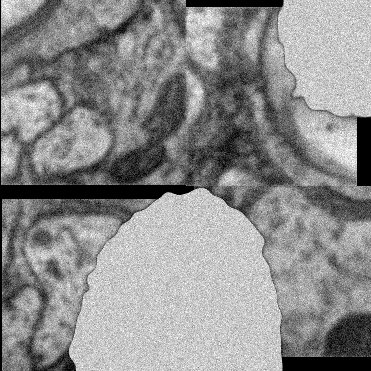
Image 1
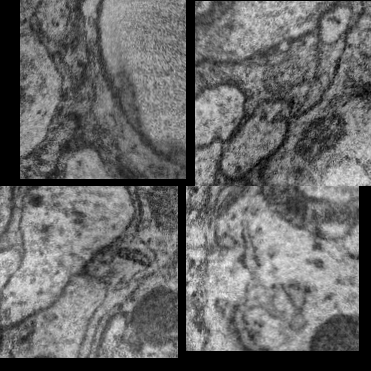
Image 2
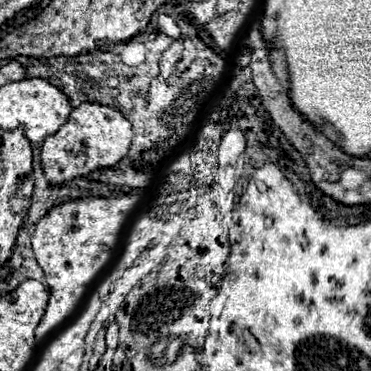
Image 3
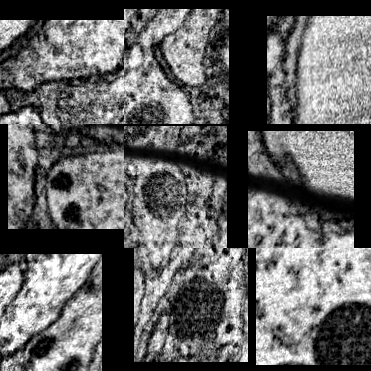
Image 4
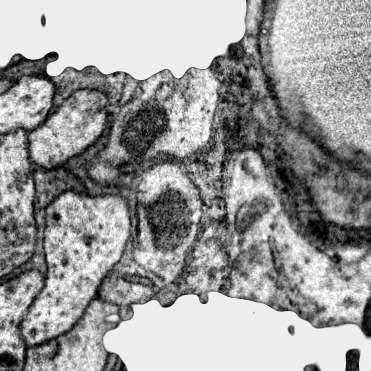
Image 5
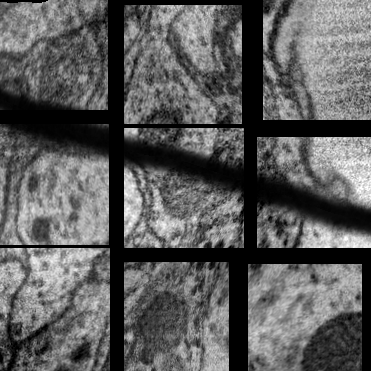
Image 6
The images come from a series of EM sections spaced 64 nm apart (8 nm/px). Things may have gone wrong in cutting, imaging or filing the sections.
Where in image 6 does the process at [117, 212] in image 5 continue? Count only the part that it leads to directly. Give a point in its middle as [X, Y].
[66, 212]

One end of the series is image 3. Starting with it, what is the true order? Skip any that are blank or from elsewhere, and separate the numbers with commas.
3, 1, 4, 6, 2, 5

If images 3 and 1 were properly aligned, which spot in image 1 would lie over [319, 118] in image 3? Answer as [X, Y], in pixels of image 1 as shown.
[311, 149]

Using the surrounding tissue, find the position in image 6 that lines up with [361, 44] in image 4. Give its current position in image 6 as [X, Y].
[360, 42]

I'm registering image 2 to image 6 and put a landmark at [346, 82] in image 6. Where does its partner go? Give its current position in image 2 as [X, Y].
[157, 42]

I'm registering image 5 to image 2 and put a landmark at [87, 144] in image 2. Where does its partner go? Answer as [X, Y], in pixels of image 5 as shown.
[249, 145]

